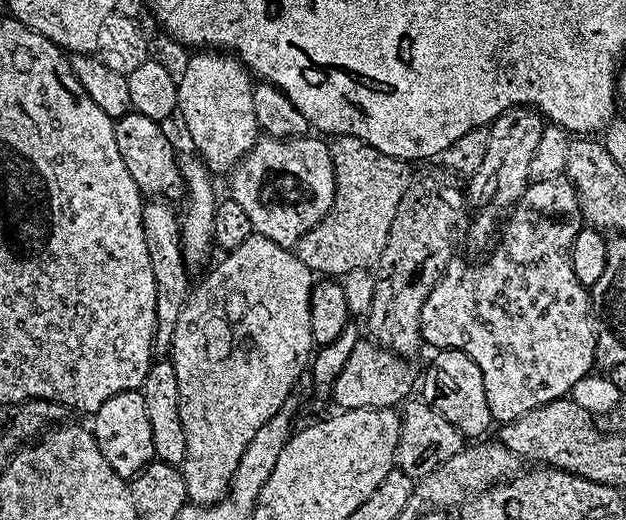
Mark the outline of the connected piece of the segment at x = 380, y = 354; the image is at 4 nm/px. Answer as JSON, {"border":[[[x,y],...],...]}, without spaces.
{"border":[[[359,339],[356,347],[352,347],[352,355],[348,355],[348,363],[336,375],[332,390],[332,401],[335,401],[339,410],[343,409],[388,409],[405,402],[411,396],[410,388],[415,388],[416,373],[409,365],[405,356],[392,353],[388,349],[370,339]]]}

